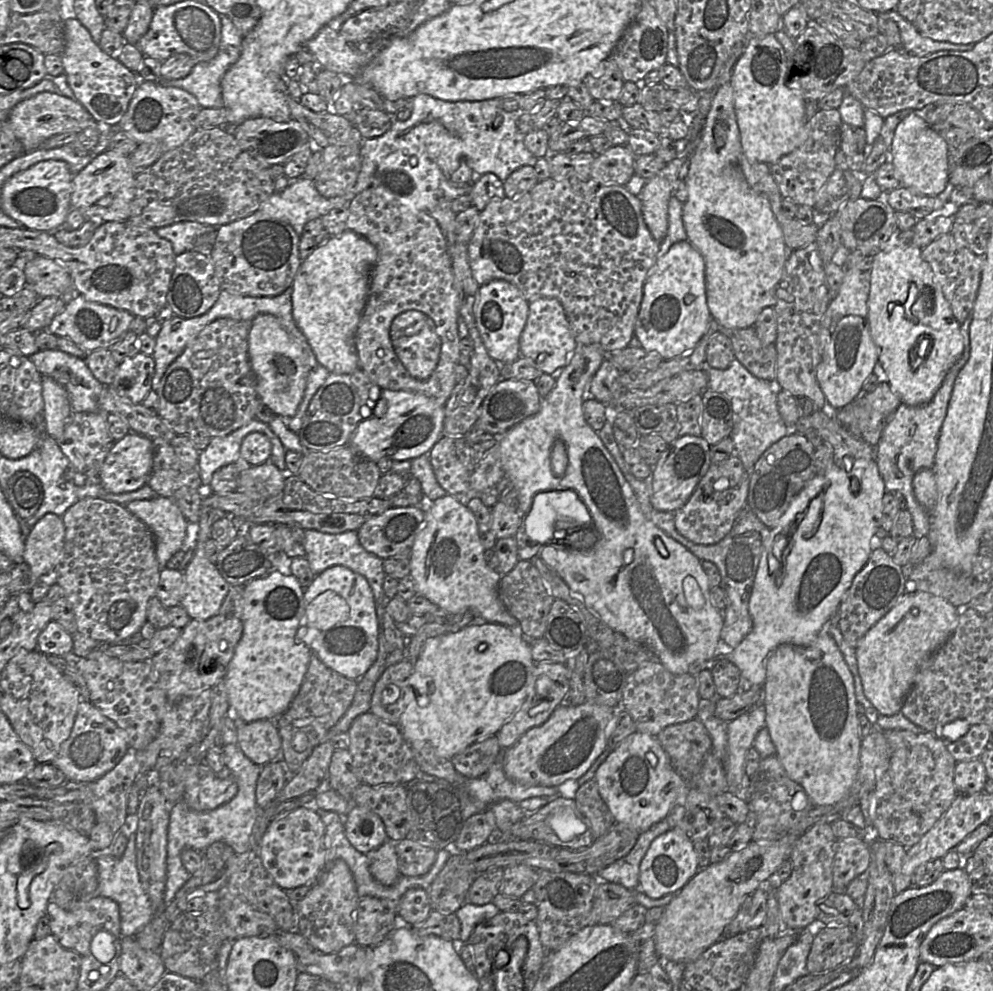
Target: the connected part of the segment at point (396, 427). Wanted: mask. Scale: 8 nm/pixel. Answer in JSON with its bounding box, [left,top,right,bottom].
[349,389,445,462]

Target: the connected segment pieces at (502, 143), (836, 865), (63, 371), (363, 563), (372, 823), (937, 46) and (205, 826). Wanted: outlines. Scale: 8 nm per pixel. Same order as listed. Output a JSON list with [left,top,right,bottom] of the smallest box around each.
[[349,94,534,198],[832,838,870,893],[29,349,104,413],[302,529,389,623],[344,806,388,854],[877,9,976,57],[164,744,262,905]]

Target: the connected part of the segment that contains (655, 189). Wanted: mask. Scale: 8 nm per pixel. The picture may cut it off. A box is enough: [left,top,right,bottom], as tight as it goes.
[638,158,687,243]

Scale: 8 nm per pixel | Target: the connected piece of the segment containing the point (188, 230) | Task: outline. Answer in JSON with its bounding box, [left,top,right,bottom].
[154,221,218,255]

